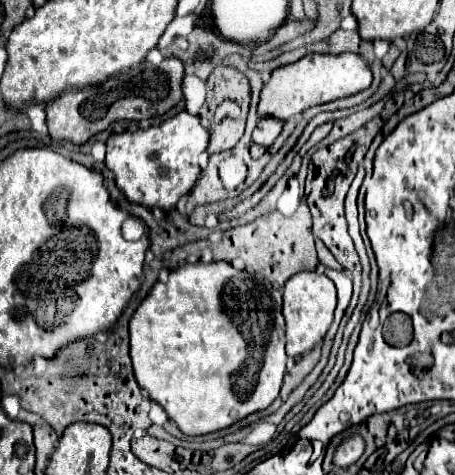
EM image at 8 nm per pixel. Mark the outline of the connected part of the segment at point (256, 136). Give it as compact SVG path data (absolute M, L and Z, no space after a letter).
M264 118L258 122L258 126L252 132L252 142L260 144L264 148L270 148L274 144L274 140L278 138L278 134L282 132L282 122L280 120L272 120L272 118Z

